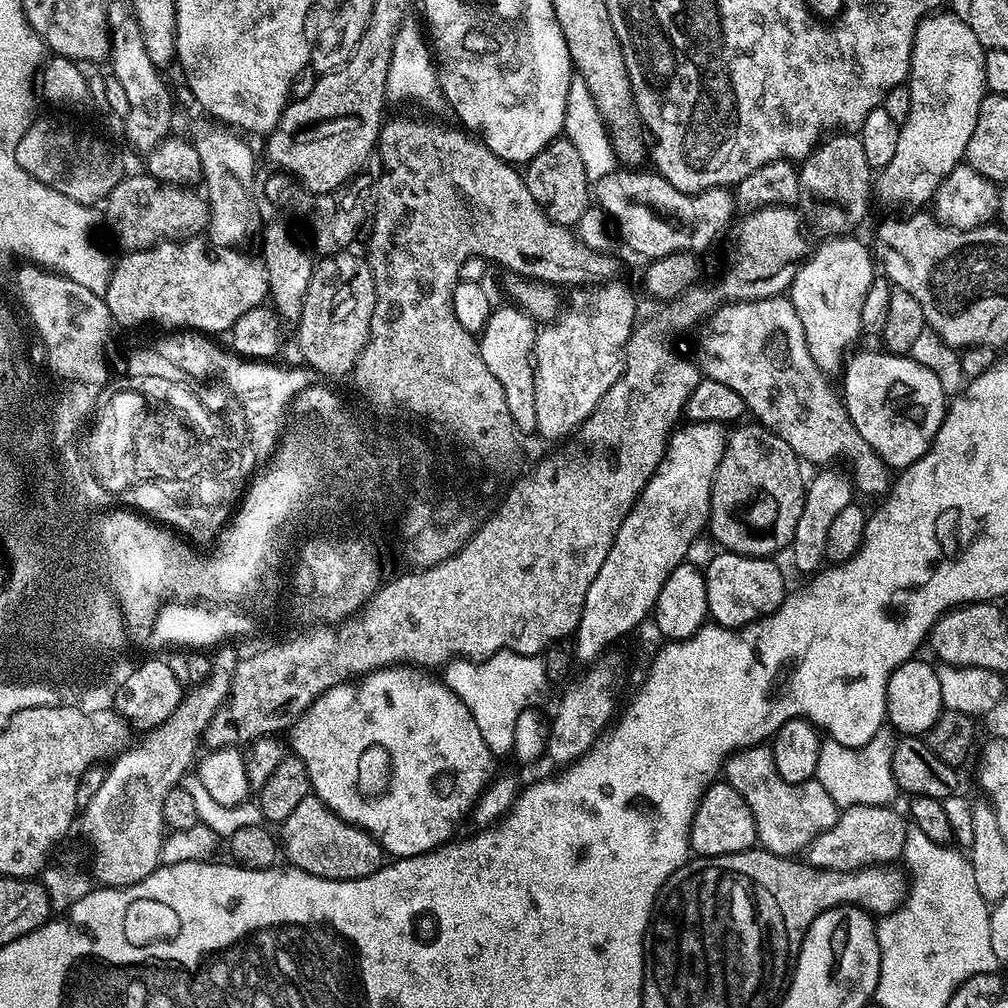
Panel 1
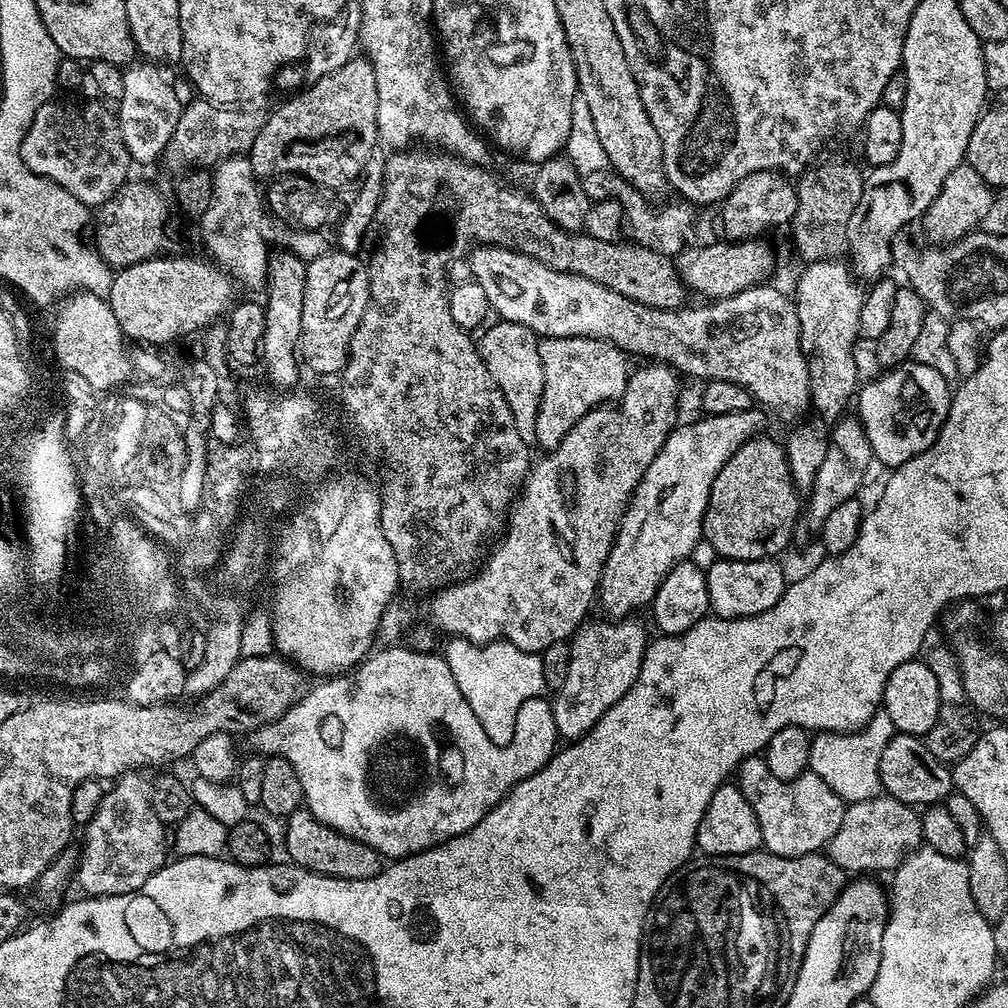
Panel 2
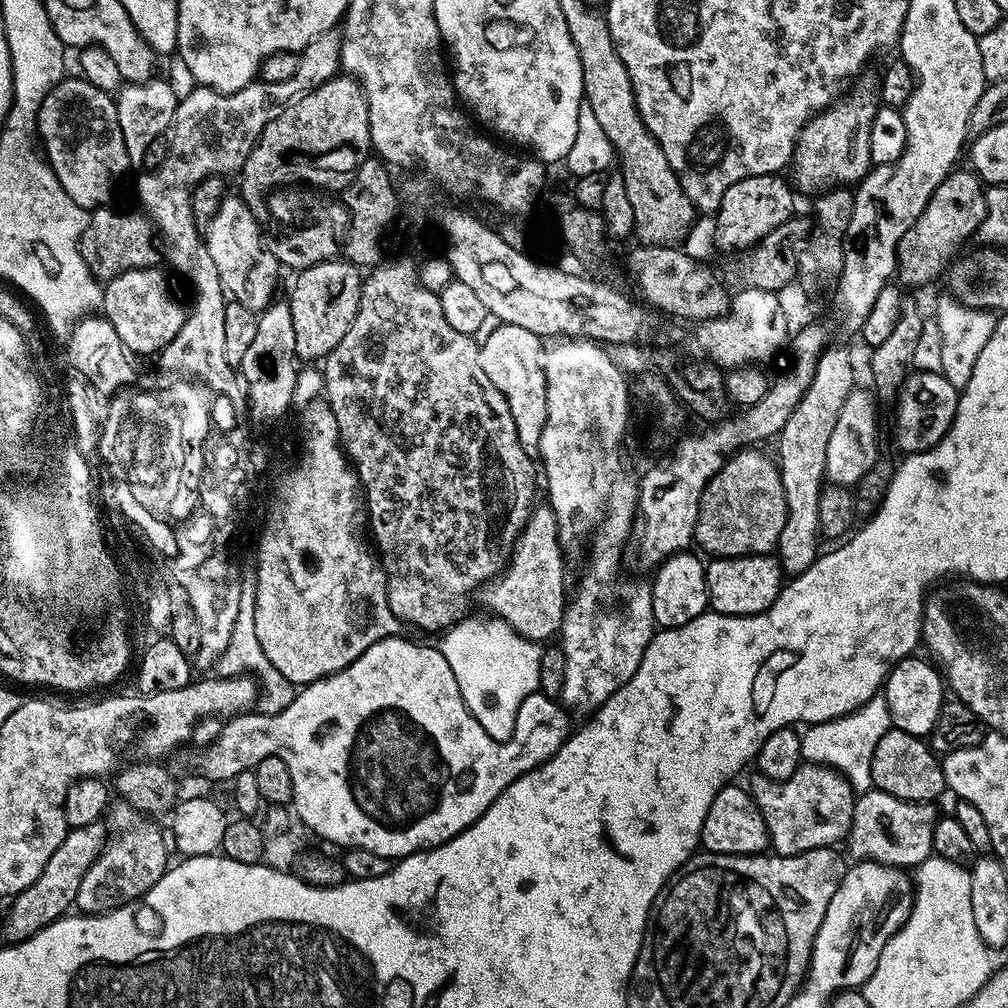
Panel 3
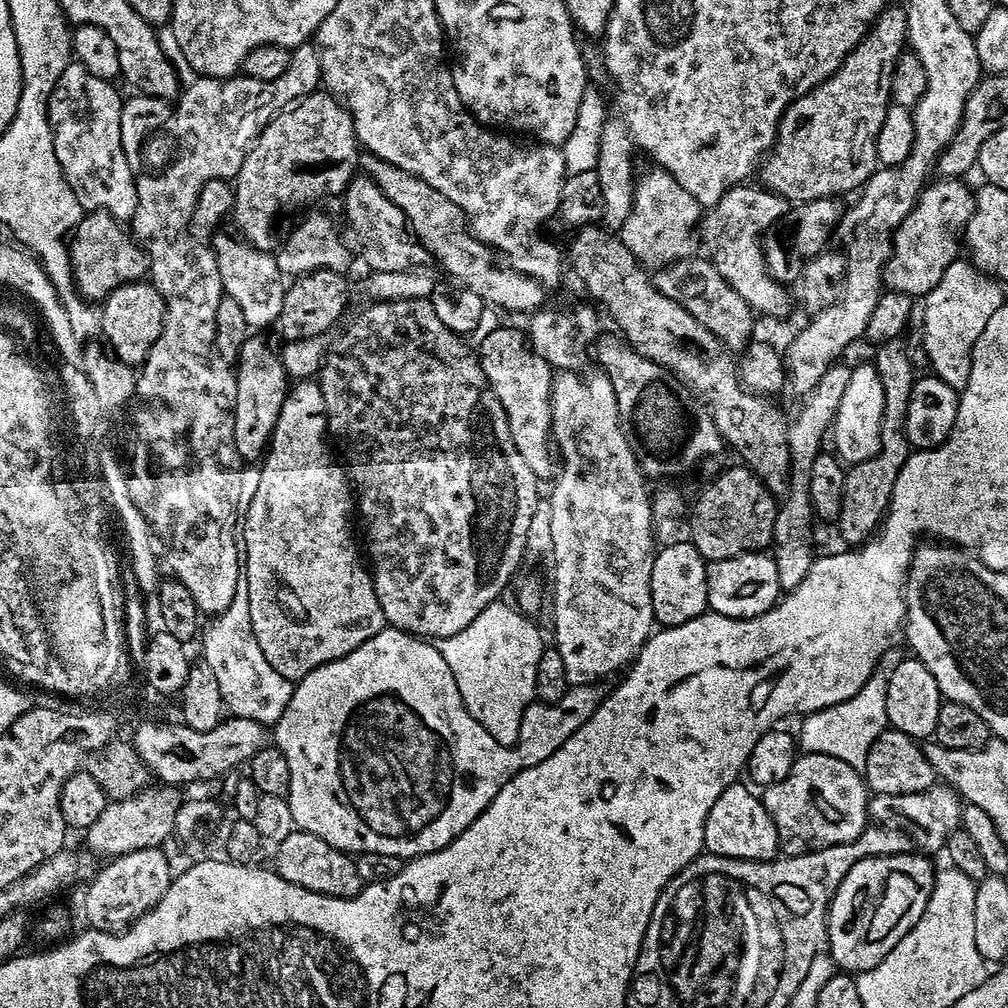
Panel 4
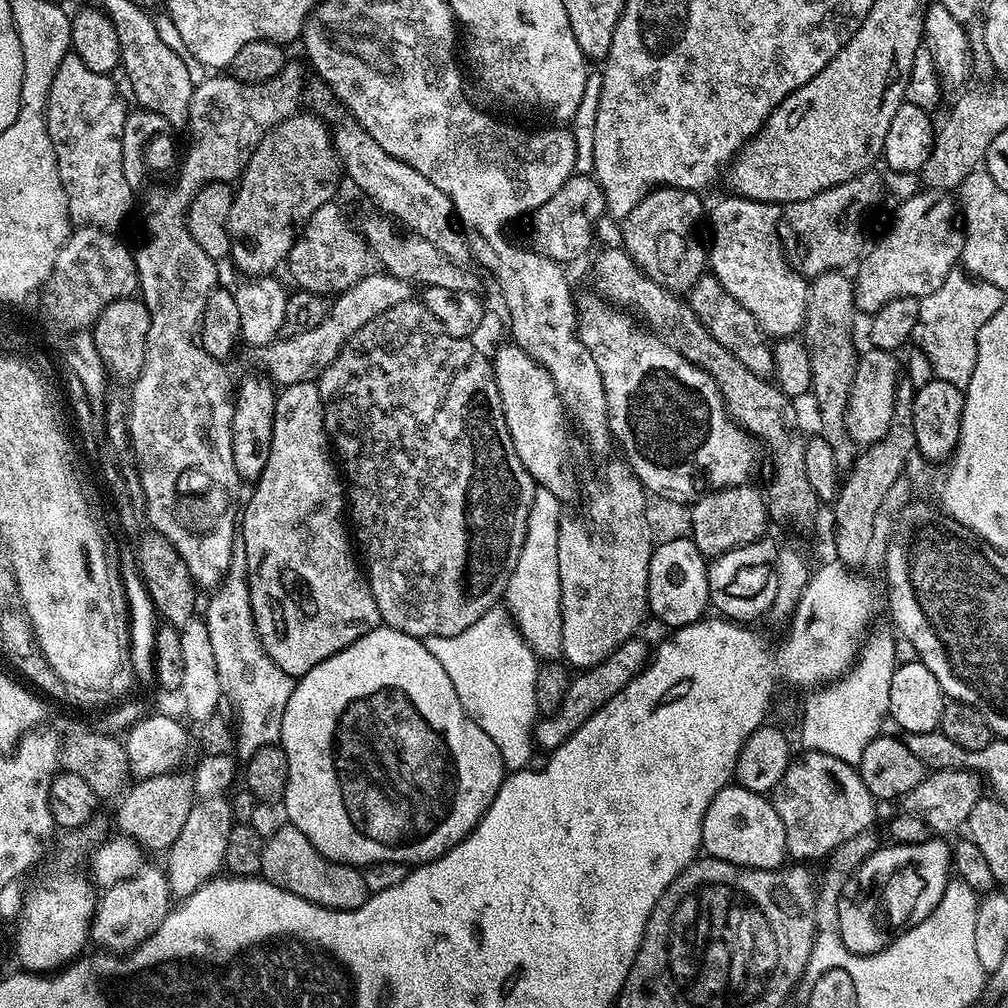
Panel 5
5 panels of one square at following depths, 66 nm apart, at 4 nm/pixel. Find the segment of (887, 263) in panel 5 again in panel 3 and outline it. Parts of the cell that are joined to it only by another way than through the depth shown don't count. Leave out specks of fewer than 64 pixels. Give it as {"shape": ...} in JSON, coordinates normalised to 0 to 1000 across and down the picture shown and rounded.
{"shape":[[[946,169],[927,188],[919,208],[899,228],[891,247],[891,274],[901,282],[921,282],[933,275],[953,249],[956,238],[969,233],[974,216],[978,216],[978,187],[971,175],[963,169]]]}

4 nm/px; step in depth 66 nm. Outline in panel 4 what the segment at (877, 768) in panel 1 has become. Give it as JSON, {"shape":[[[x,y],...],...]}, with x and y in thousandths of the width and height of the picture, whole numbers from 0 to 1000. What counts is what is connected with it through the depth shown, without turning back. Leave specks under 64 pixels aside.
{"shape":[[[870,665],[864,673],[847,688],[847,692],[839,692],[839,696],[831,696],[822,702],[801,707],[794,718],[792,726],[792,742],[795,747],[823,748],[823,752],[835,752],[843,760],[855,764],[859,760],[859,748],[863,748],[863,740],[867,740],[867,732],[875,728],[881,721],[879,708],[879,681],[881,667]]]}

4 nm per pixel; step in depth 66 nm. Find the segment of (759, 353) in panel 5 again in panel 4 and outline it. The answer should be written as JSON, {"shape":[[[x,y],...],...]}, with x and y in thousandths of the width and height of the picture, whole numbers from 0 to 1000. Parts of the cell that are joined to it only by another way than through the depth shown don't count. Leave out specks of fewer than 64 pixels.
{"shape":[[[687,257],[670,258],[663,265],[654,267],[649,274],[651,286],[657,288],[661,296],[669,296],[669,300],[685,308],[685,312],[688,312],[688,315],[692,315],[692,319],[696,319],[704,331],[711,333],[719,345],[730,351],[737,350],[748,333],[746,306],[738,299],[736,292],[732,292],[732,288],[728,288],[728,284],[724,284],[716,272],[712,272],[705,257]]]}

